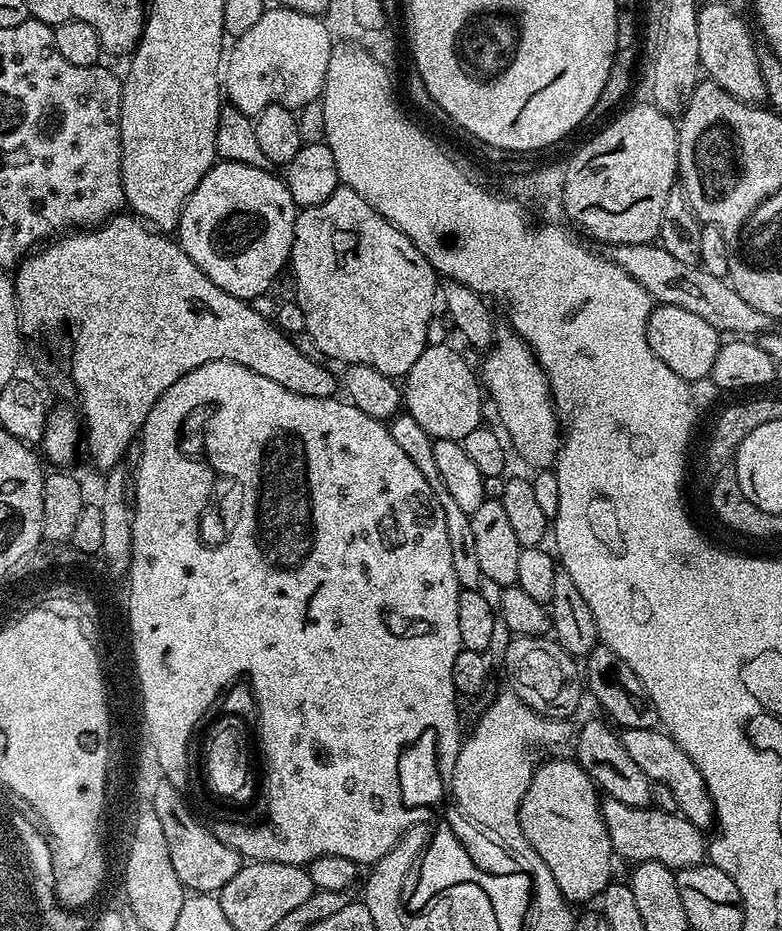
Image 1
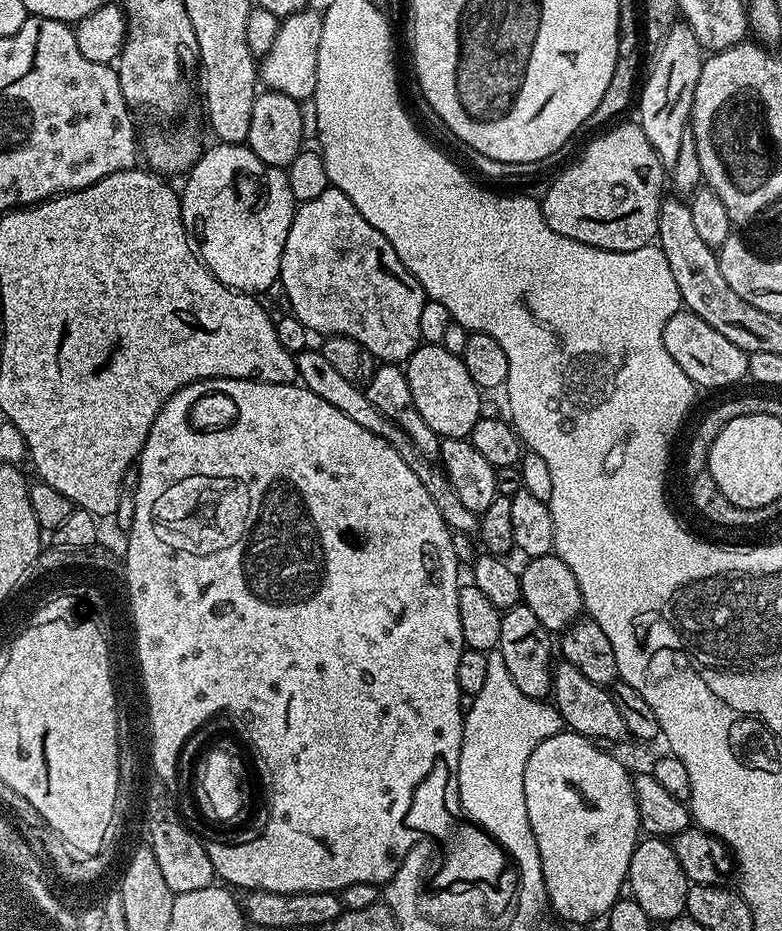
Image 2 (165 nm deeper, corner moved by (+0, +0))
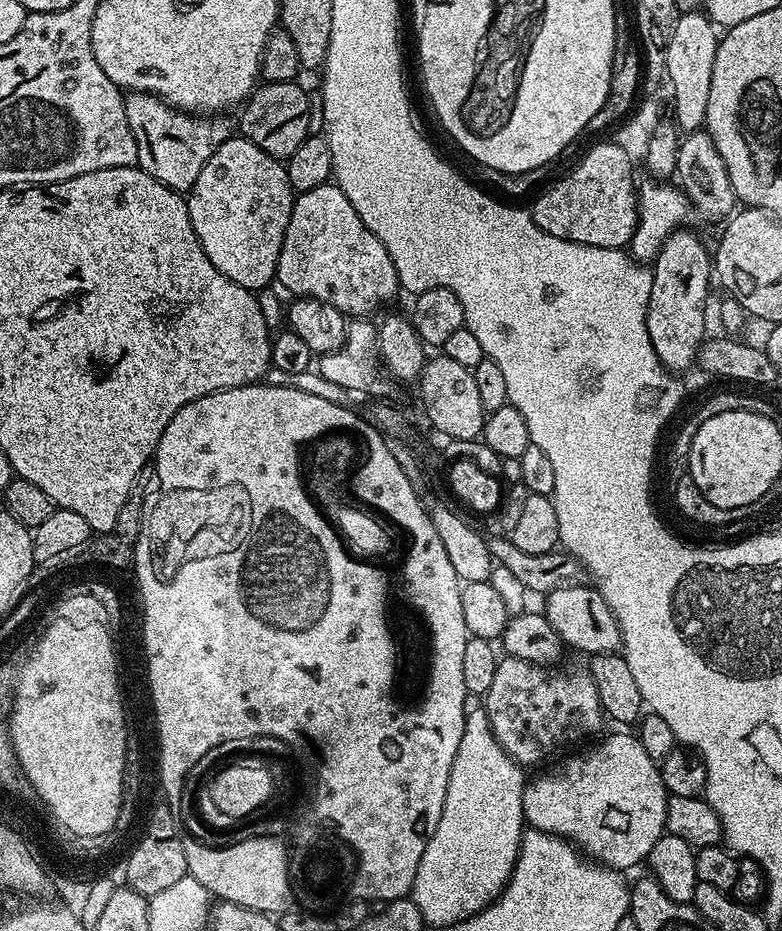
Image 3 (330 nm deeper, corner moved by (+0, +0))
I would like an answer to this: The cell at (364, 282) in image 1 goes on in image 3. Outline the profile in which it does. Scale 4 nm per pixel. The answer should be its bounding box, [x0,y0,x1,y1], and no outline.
[276,182,401,317]

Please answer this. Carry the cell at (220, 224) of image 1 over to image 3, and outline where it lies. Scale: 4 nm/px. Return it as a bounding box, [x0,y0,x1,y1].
[186,140,294,290]

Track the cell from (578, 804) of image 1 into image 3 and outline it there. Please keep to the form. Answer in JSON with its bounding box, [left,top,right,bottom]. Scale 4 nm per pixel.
[522,730,669,870]

